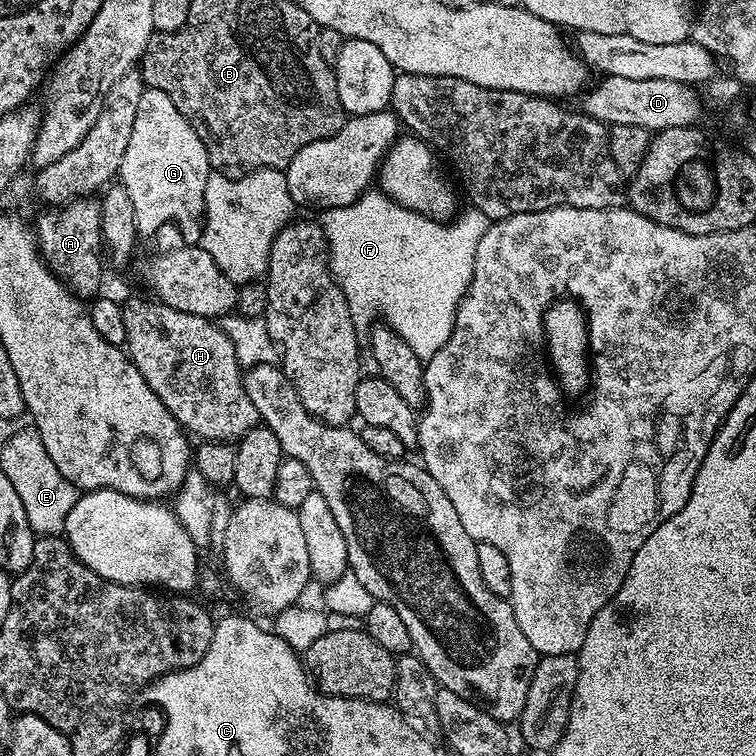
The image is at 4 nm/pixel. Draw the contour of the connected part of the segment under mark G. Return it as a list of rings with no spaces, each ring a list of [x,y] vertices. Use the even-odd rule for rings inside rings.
[[[145,87],[142,98],[138,98],[138,115],[134,118],[134,130],[130,133],[130,142],[126,146],[126,154],[122,154],[122,166],[120,167],[118,177],[119,183],[124,185],[126,194],[130,194],[130,198],[134,202],[134,218],[136,219],[137,233],[141,237],[152,236],[159,228],[166,227],[171,220],[188,220],[191,216],[203,217],[205,215],[204,191],[206,190],[209,173],[210,165],[208,163],[208,155],[206,154],[206,146],[202,146],[202,138],[198,138],[194,126],[185,118],[182,110],[178,110],[178,106],[174,106],[174,102],[170,102],[170,94],[166,94],[162,90]]]

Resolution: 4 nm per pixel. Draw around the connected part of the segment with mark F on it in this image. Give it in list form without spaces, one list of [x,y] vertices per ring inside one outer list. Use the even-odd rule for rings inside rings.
[[[369,190],[350,206],[330,208],[323,213],[328,267],[350,306],[352,321],[357,329],[367,329],[377,318],[382,318],[383,323],[389,324],[399,336],[406,338],[406,346],[410,346],[410,350],[414,350],[414,354],[425,362],[438,354],[442,346],[446,346],[450,334],[456,329],[456,311],[472,281],[478,242],[482,242],[482,234],[486,234],[490,223],[488,216],[477,208],[465,208],[465,212],[463,209],[454,222],[441,222],[404,208],[384,192]]]

